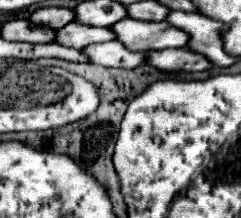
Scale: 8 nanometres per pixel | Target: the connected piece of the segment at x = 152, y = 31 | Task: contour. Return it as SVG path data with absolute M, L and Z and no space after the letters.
M124 17L116 25L110 25L116 33L116 41L120 41L126 49L146 53L150 49L168 49L168 47L150 47L150 45L188 45L188 35L166 21L148 23Z

